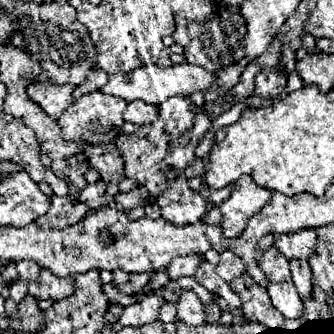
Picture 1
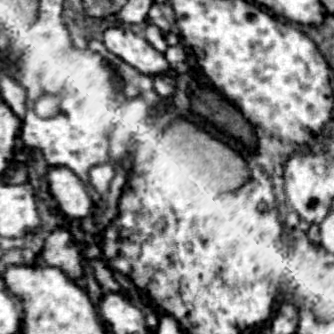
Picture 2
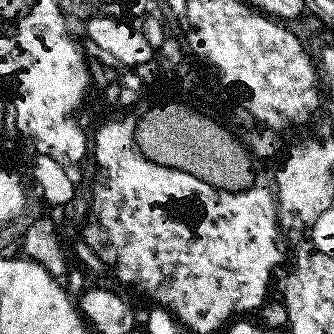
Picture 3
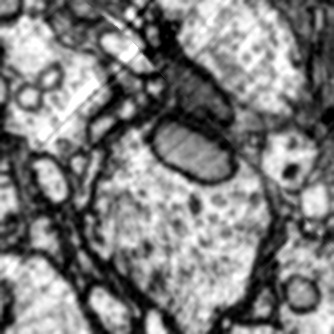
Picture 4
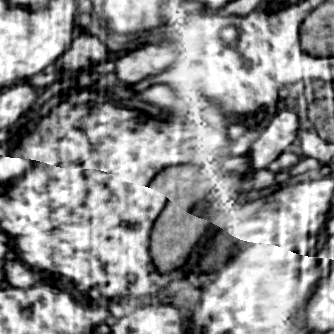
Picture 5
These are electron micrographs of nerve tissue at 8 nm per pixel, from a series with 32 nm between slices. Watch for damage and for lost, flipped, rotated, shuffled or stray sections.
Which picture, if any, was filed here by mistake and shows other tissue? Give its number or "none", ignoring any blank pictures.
1

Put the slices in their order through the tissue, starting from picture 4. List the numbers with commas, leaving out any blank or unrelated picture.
4, 2, 5, 3

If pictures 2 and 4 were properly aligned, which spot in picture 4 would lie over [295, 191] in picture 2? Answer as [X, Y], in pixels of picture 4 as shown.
[272, 160]

